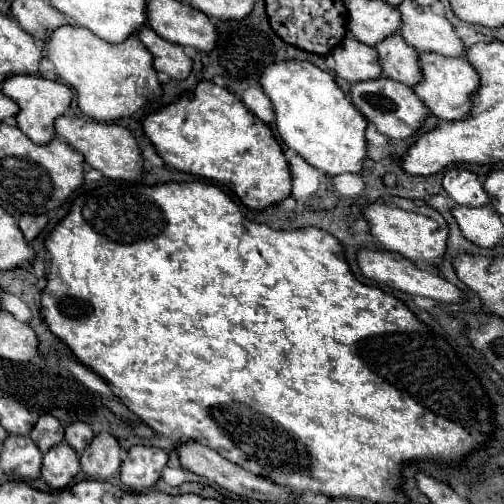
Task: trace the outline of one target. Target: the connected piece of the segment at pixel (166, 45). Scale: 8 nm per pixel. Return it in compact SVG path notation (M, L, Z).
M143 26L137 32L137 38L147 46L147 50L153 54L155 70L165 72L167 76L175 80L185 80L191 74L193 60L185 54L185 50L177 44L171 44L163 38L159 38L149 26Z

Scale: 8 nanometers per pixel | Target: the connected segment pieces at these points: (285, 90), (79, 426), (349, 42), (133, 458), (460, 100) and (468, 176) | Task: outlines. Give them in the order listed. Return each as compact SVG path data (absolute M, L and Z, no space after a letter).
M289 60L287 64L273 64L271 68L267 68L267 72L263 72L261 76L261 86L273 102L275 118L277 118L275 126L287 148L295 150L307 164L315 166L327 176L337 176L345 172L359 174L363 170L363 164L367 160L365 128L369 122L365 120L363 114L359 114L359 110L353 104L349 104L343 90L337 86L337 82L329 72L307 62Z
M73 422L65 428L65 442L77 452L83 452L91 440L93 440L93 430L85 422Z
M345 36L341 46L333 48L331 52L335 60L335 72L349 84L365 82L365 80L379 80L383 76L377 50L365 44L359 44L353 36Z
M133 446L121 464L121 482L135 492L149 490L167 464L167 454L153 446Z
M421 54L421 70L423 70L423 82L417 84L413 90L431 110L431 114L445 122L465 120L471 112L471 96L479 88L479 74L467 62L467 58L451 60L447 56Z
M457 166L449 168L443 178L443 188L449 194L449 198L455 200L455 204L459 204L459 206L479 208L479 206L485 206L491 202L489 194L485 192L483 184L479 182L477 174L473 174L471 170L465 170L465 168L457 168Z

